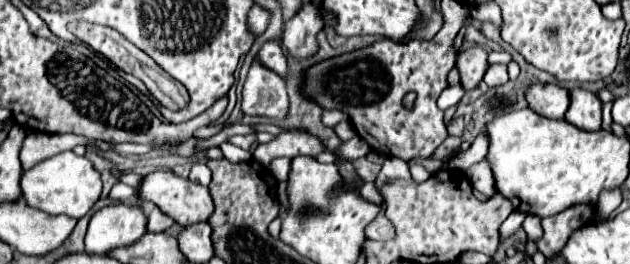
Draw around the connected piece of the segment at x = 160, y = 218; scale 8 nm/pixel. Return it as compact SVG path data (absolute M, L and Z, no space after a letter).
M154 206L148 212L148 230L150 232L164 232L166 228L170 228L174 224L174 220L170 216L166 216L158 206Z

